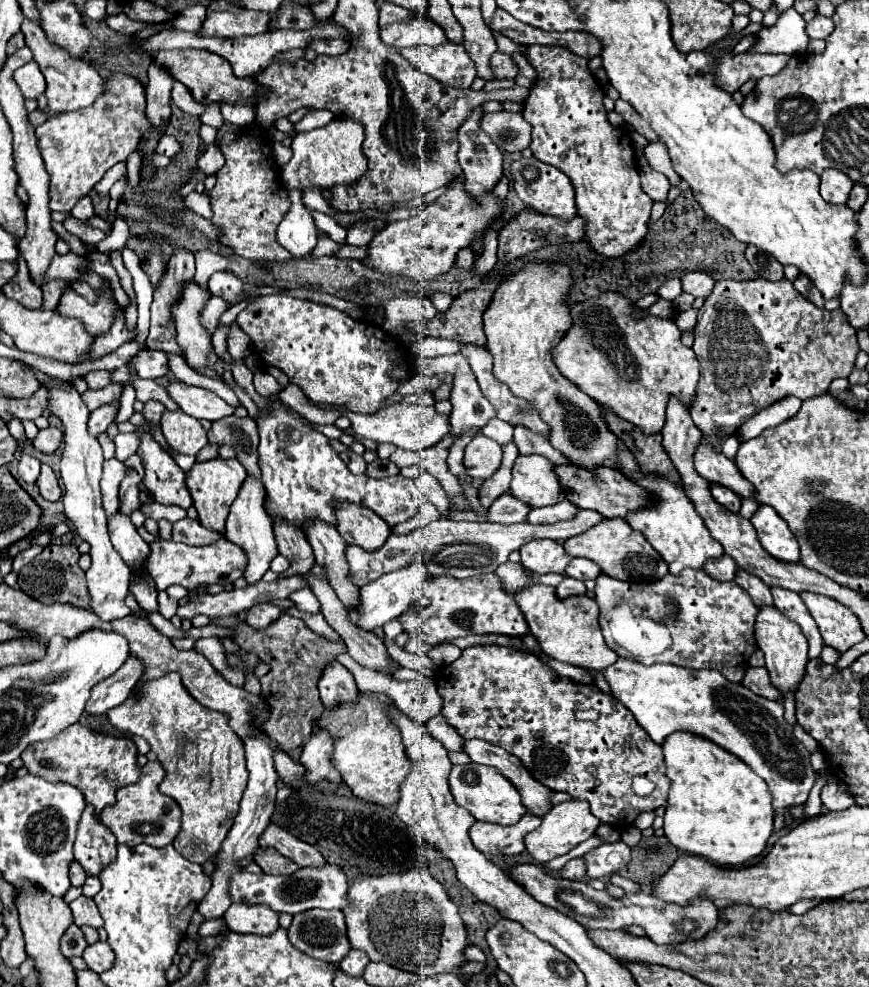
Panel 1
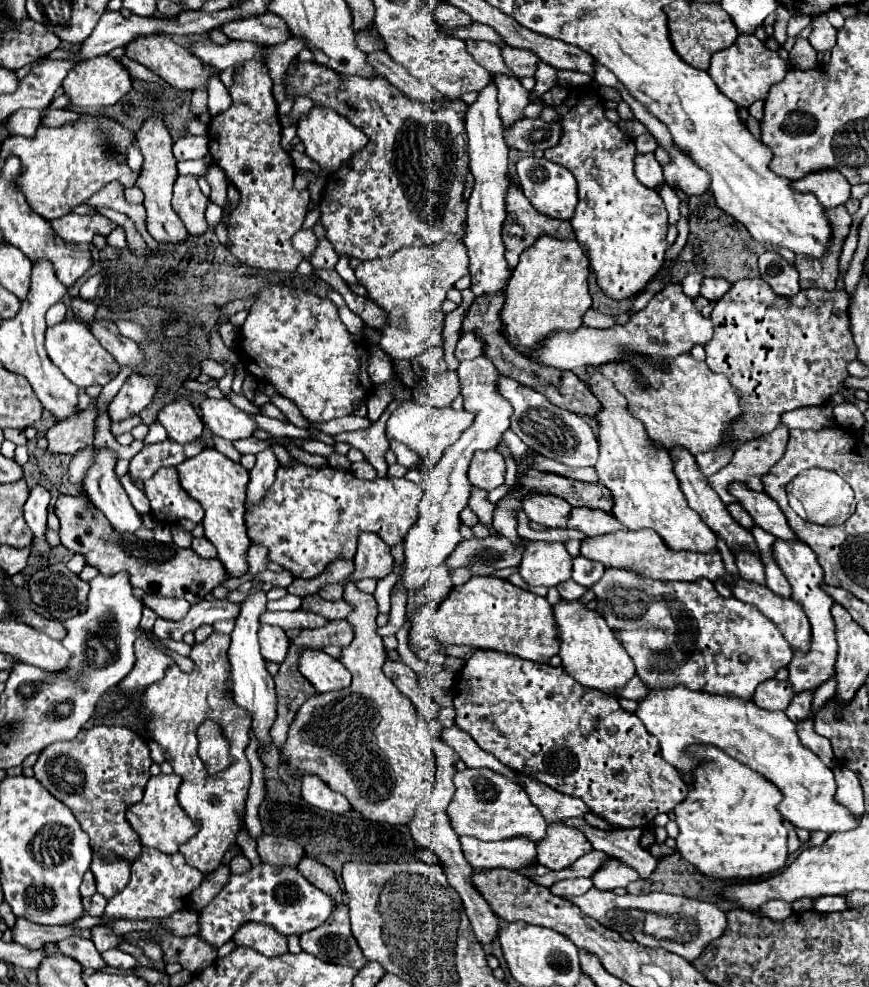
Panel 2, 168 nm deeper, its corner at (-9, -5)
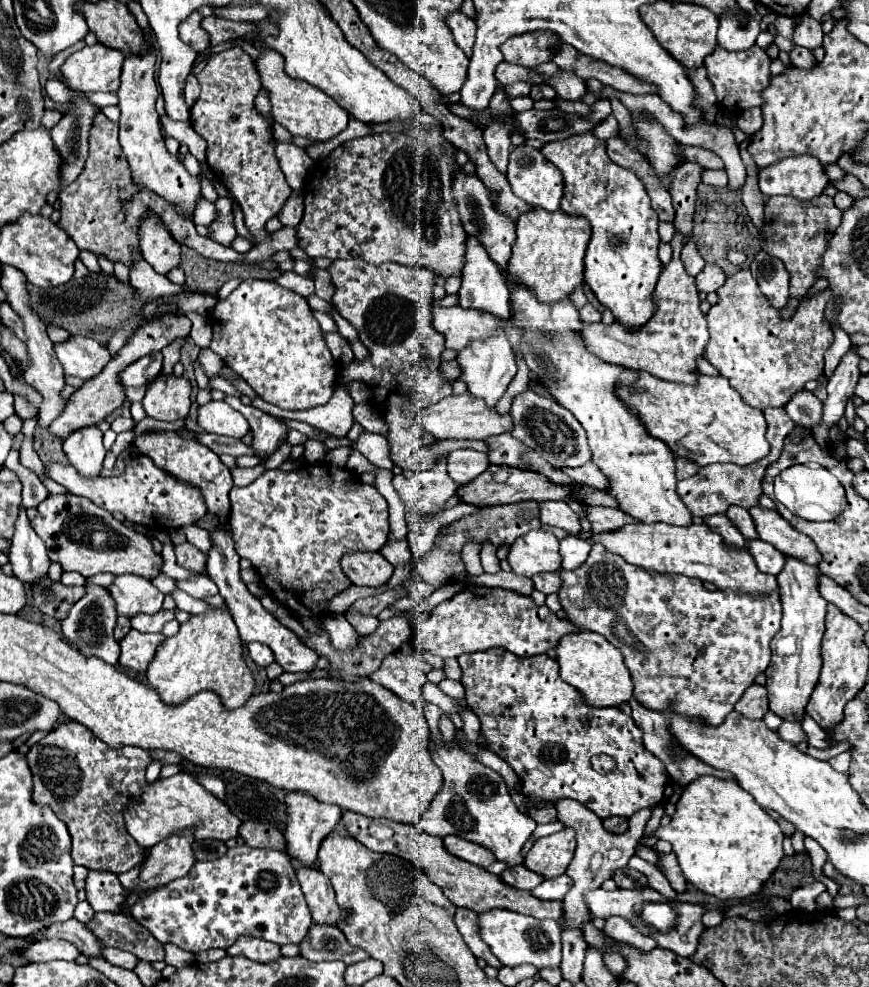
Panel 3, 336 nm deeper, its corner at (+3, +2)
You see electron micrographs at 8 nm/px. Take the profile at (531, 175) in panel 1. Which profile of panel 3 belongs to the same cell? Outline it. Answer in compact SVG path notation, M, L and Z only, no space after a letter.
M518 145L512 149L510 153L510 163L508 163L508 173L506 173L512 191L526 201L532 207L542 207L550 213L560 209L560 199L562 199L562 191L564 191L564 181L562 181L562 171L550 163L538 149L528 147L528 145Z

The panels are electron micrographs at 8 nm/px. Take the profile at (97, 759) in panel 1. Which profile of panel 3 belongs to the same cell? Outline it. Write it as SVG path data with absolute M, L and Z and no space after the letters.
M64 721L26 755L34 777L34 801L52 807L68 825L72 835L72 859L86 869L124 873L144 859L144 849L128 835L122 809L132 797L142 795L150 755L144 749L126 745L114 749L94 737L78 721Z

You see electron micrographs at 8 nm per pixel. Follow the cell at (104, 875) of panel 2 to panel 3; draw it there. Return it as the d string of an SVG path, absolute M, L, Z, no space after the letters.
M90 871L86 879L86 899L94 911L120 911L120 905L126 899L116 873L98 873Z

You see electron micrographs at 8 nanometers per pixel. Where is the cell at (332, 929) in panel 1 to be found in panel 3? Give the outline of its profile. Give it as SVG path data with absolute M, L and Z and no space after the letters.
M314 923L300 943L300 955L310 961L340 959L346 965L358 963L368 957L362 949L352 947L336 925L314 925Z

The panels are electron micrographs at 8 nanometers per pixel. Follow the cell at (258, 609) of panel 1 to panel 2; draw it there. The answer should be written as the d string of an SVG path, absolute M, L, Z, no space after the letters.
M260 626L258 636L260 636L262 656L268 662L282 664L282 660L288 654L288 646L290 646L286 632L282 628L276 628L276 626Z

